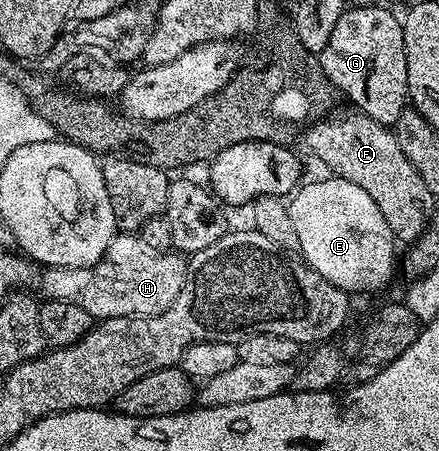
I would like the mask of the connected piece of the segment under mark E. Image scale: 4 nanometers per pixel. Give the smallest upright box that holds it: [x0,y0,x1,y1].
[288,176,395,295]

